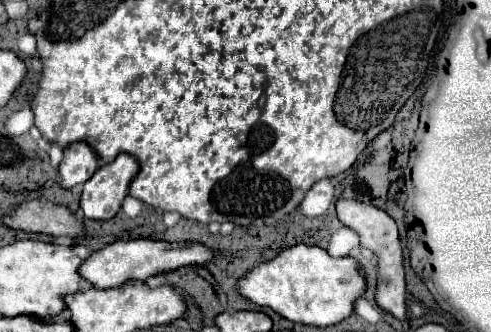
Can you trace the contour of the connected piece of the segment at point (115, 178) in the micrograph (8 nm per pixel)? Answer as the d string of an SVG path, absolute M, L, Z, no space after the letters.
M119 153L115 161L101 165L83 185L81 209L89 219L111 219L129 195L129 185L139 171L139 161L127 153Z

